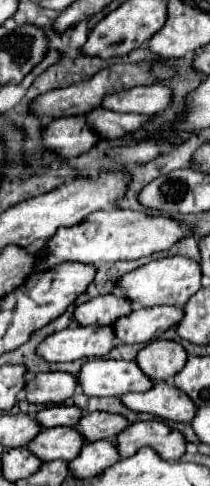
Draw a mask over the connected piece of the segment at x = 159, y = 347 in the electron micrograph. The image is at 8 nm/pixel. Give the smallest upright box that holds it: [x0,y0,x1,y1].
[135,340,187,380]

